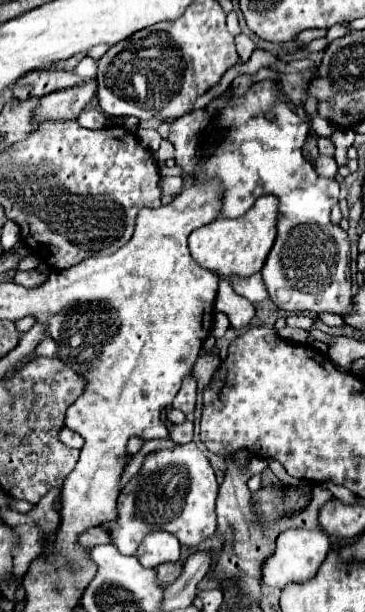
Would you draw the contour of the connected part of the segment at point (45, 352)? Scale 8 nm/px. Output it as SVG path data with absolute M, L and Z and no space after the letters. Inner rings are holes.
M45 338L45 340L37 346L35 356L45 356L45 358L53 358L53 356L57 356L57 344L53 342L53 338Z

